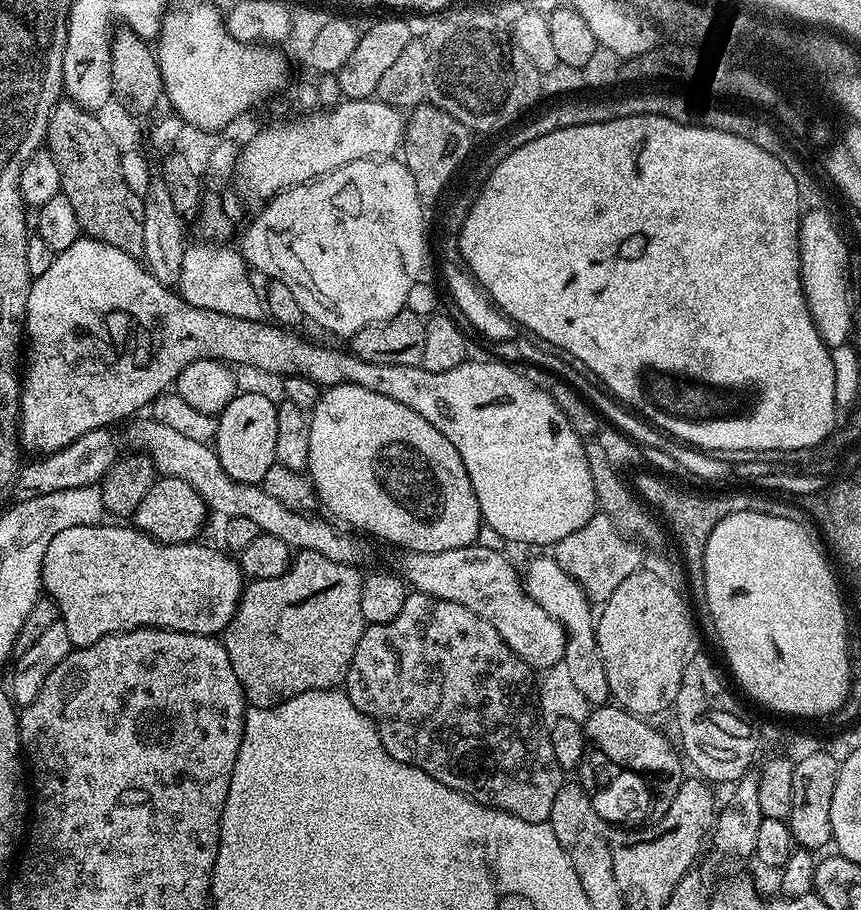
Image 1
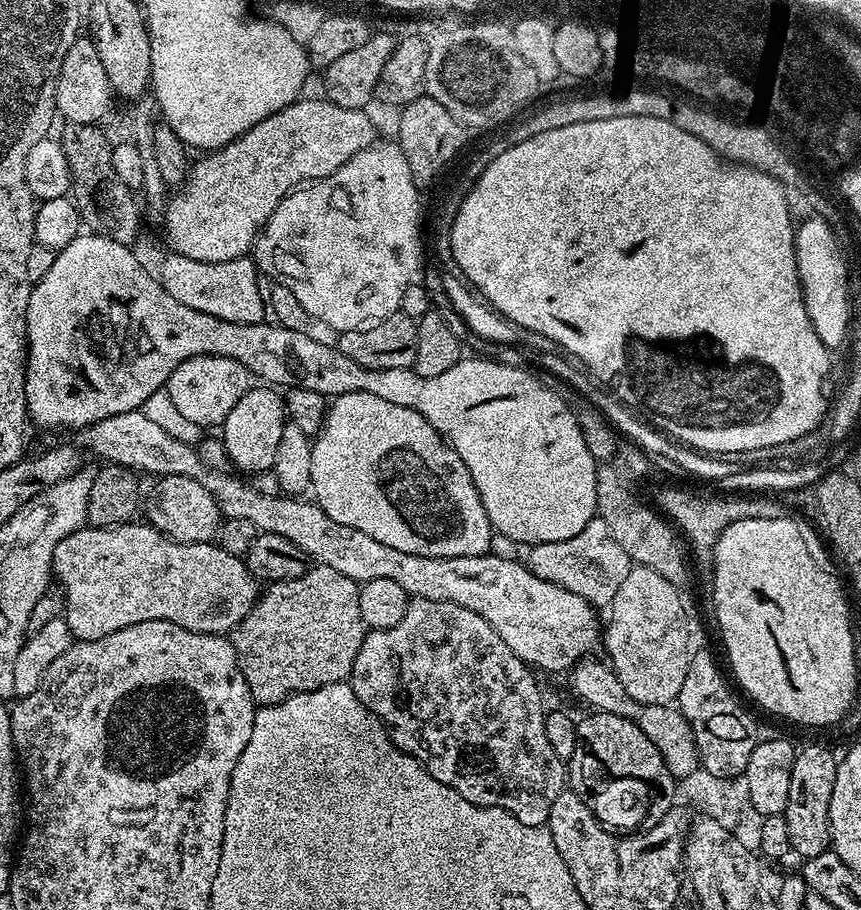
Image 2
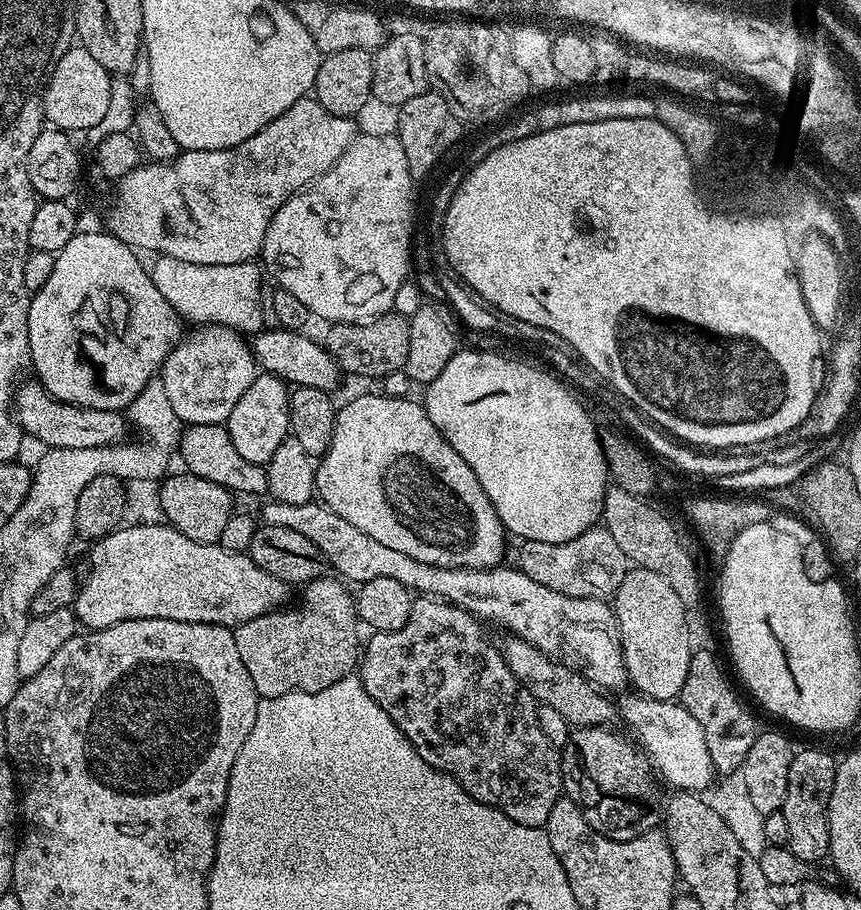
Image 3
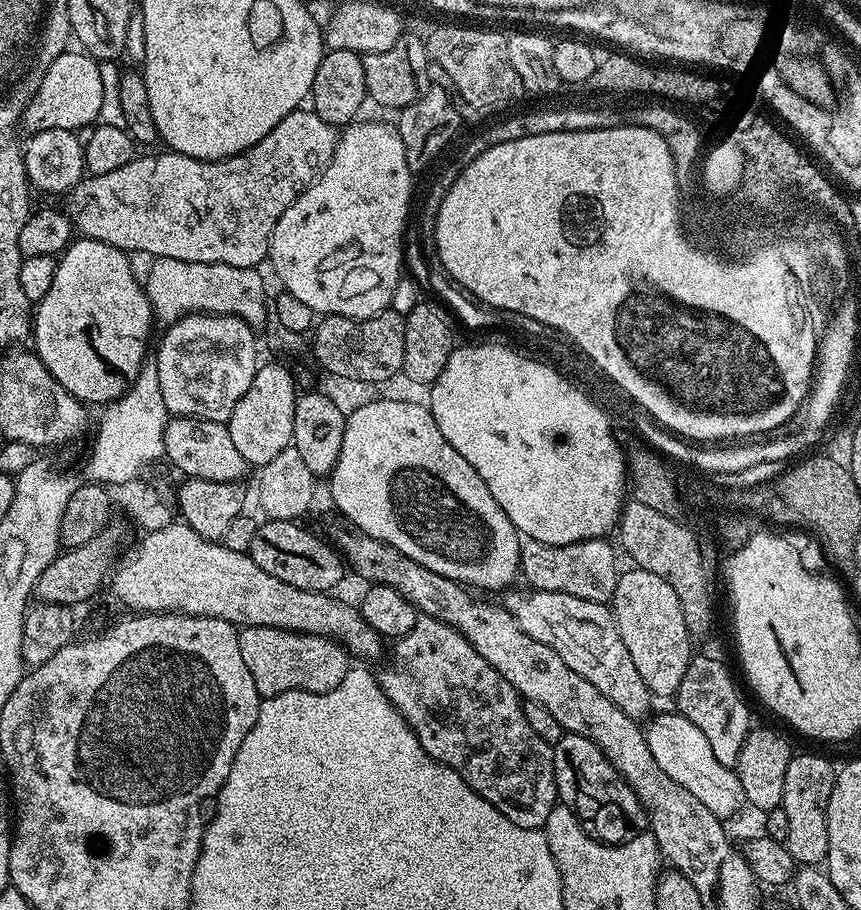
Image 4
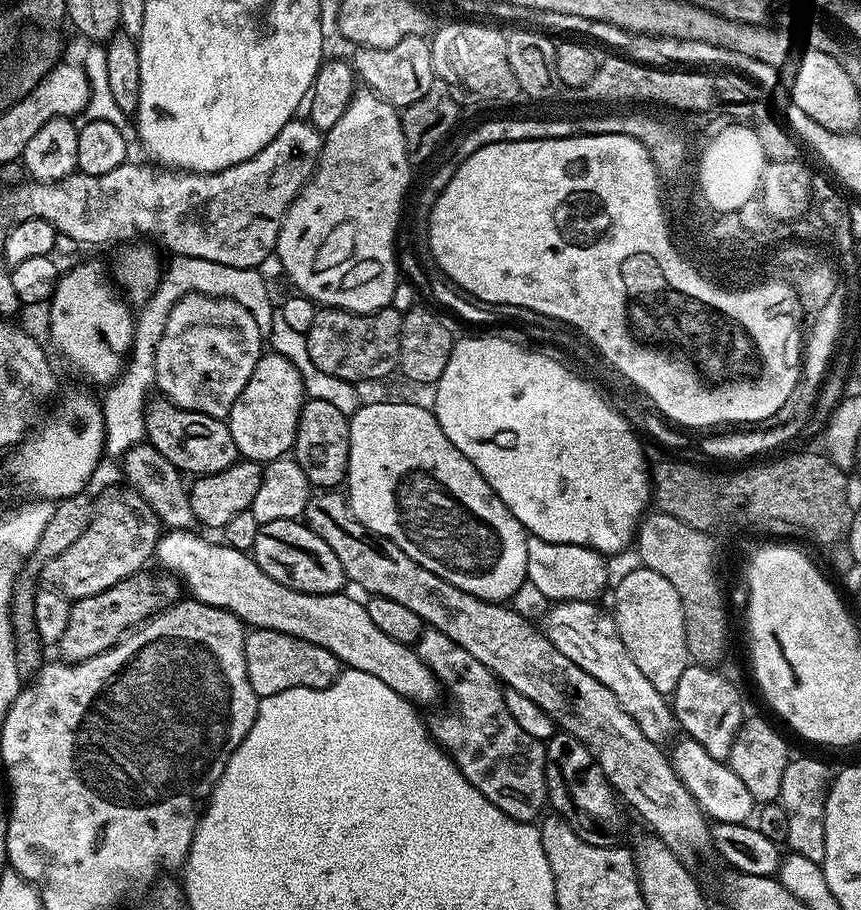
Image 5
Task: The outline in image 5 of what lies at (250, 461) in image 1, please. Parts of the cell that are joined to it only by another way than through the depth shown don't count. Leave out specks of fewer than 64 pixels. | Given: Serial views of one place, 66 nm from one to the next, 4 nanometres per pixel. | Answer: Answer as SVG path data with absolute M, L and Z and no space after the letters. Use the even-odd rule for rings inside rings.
M271 350L265 351L254 367L250 380L246 382L246 386L238 394L237 401L234 402L233 408L230 409L226 417L230 435L234 437L239 455L246 460L255 460L261 466L269 464L272 460L287 457L293 451L298 430L298 418L305 399L302 374L295 368L294 362L283 357L280 353Z

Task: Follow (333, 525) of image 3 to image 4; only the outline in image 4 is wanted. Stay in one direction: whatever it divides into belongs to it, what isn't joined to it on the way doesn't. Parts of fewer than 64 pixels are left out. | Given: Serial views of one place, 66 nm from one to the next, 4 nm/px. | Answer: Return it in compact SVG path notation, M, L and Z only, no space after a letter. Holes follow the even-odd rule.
M509 591L509 596L502 600L518 626L522 626L530 638L554 649L558 658L562 658L574 674L582 674L586 682L598 686L598 690L606 694L618 710L625 712L632 720L643 721L649 715L647 712L652 708L654 697L646 682L642 682L642 674L638 674L634 667L634 658L630 658L630 650L626 650L626 642L622 642L616 614L611 607L607 603L574 598L574 594L527 591Z

